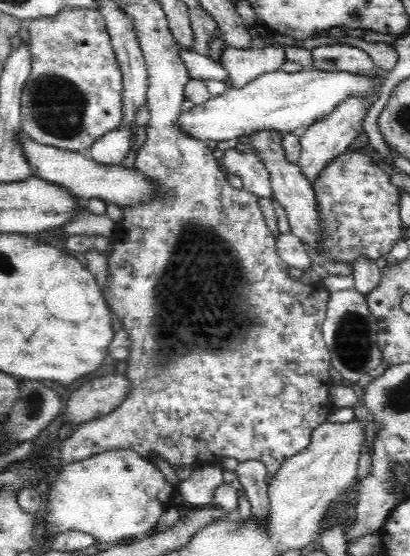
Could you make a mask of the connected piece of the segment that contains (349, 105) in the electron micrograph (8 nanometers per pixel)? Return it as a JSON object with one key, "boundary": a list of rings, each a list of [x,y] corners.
{"boundary":[[[353,96],[353,98],[345,100],[345,102],[341,102],[331,115],[308,127],[300,136],[299,142],[302,146],[302,153],[297,164],[301,167],[302,173],[309,182],[312,183],[320,170],[331,162],[333,158],[348,151],[349,146],[353,144],[353,140],[359,136],[359,132],[362,130],[363,121],[372,102],[373,99],[371,98]]]}

